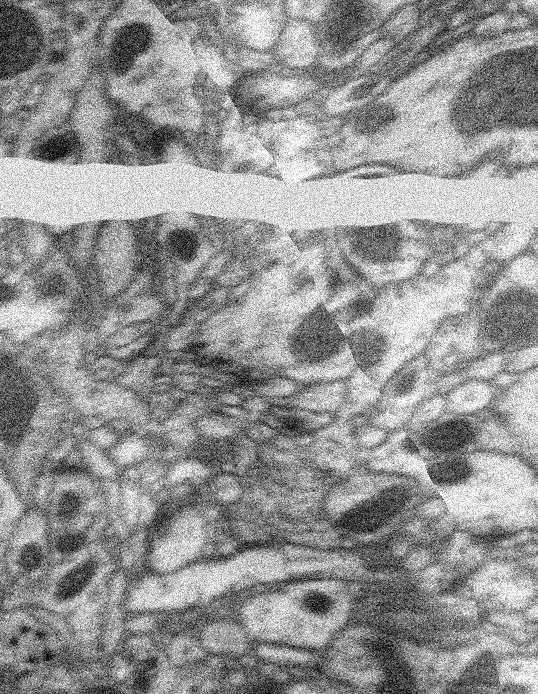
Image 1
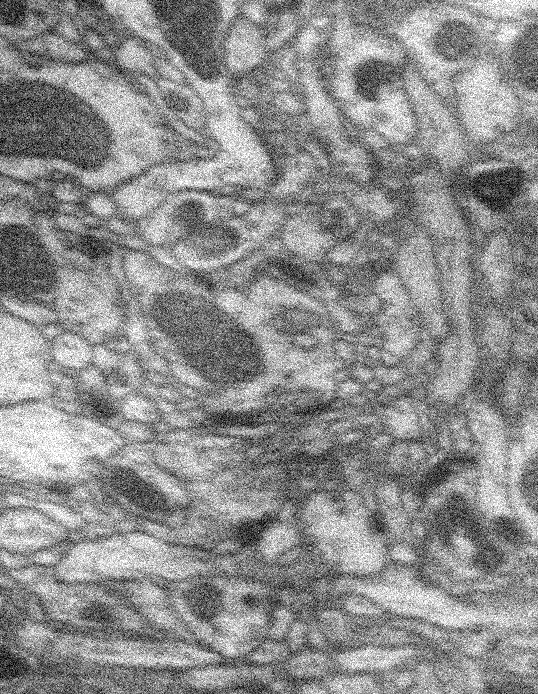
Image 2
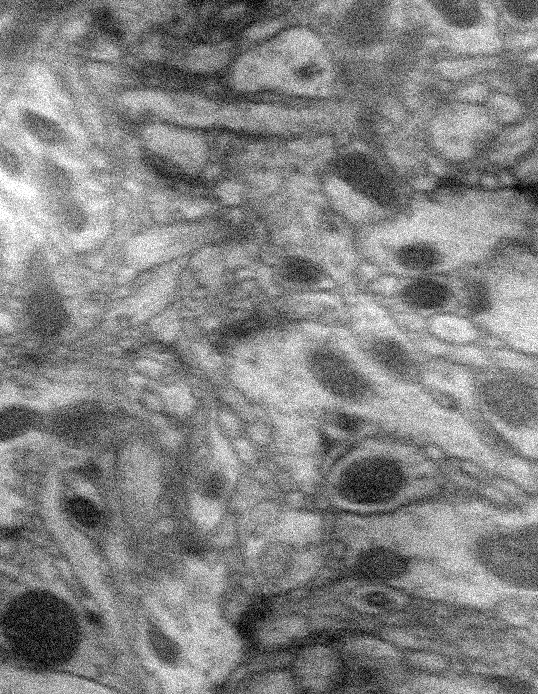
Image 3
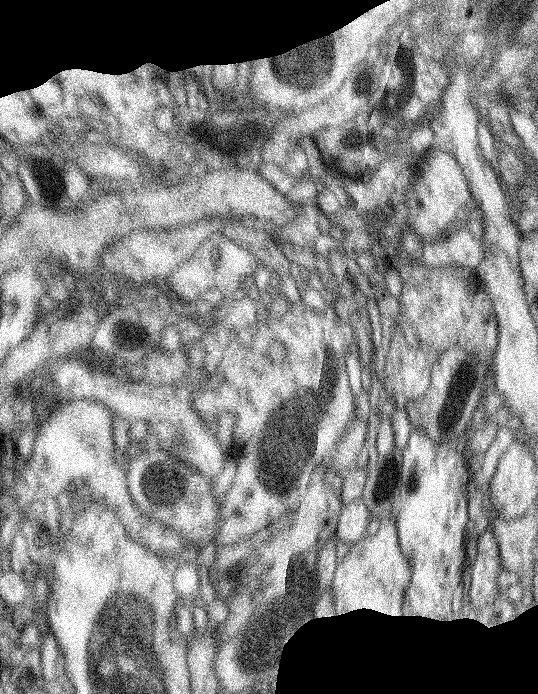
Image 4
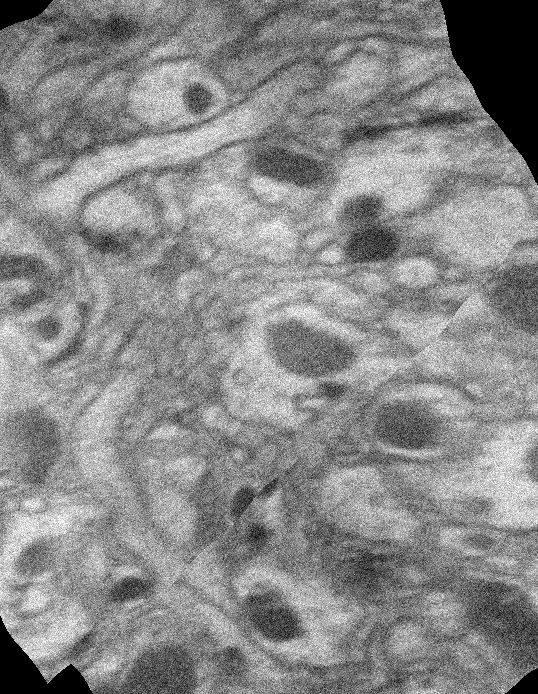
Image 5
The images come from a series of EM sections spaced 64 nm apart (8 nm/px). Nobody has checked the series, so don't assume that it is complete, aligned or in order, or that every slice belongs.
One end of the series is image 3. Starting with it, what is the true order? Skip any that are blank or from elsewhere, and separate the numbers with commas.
3, 1, 5, 4, 2

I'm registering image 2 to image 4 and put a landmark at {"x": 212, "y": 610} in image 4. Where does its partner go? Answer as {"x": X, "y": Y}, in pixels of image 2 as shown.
{"x": 69, "y": 219}

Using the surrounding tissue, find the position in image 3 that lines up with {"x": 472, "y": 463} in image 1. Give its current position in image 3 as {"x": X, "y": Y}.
{"x": 444, "y": 263}

